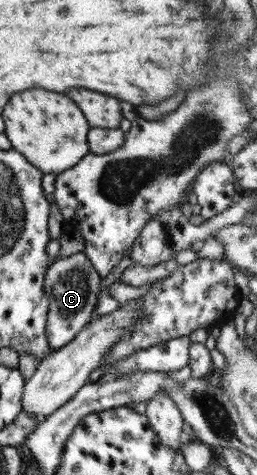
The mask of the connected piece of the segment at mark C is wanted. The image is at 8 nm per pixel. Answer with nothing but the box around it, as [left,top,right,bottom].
[44,256,101,350]

